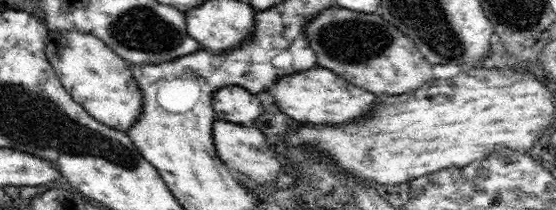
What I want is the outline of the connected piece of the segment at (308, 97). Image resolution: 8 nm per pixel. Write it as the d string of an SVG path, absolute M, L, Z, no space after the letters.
M312 68L308 72L300 72L294 76L286 74L280 78L270 90L268 90L280 110L288 116L292 116L298 122L314 122L314 124L342 124L360 120L362 116L368 116L372 108L378 104L378 98L372 92L366 92L354 84L348 84L342 76L330 72L328 68Z

